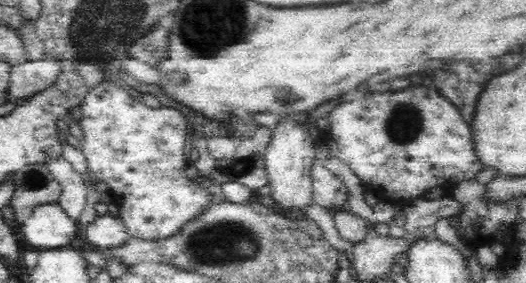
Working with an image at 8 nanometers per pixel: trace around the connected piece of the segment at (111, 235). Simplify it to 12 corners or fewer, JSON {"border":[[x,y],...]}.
{"border":[[114,214],[76,221],[76,235],[100,247],[120,245],[127,237]]}

